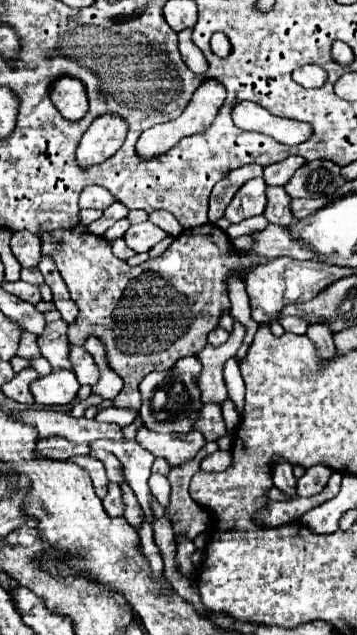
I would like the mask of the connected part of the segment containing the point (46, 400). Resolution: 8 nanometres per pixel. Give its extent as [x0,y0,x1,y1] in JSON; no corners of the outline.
[32,370,80,406]

